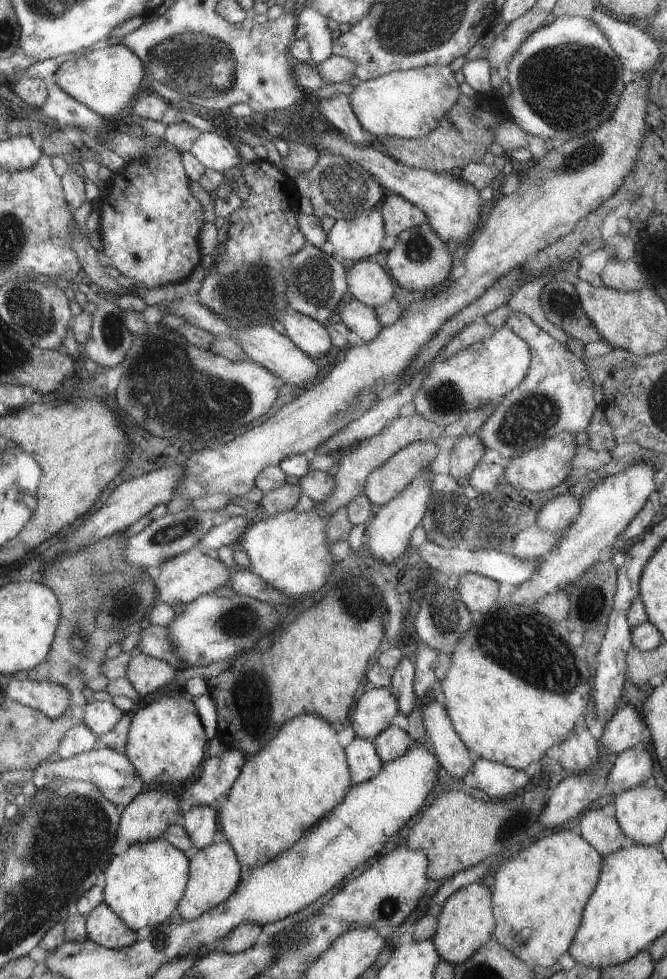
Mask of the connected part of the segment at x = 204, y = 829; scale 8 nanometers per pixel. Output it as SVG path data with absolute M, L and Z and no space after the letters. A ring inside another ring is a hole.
M193 806L180 816L178 823L187 833L189 842L199 850L211 843L217 832L217 813L209 806Z

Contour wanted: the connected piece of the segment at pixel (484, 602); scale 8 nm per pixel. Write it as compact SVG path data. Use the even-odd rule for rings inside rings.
M465 573L457 580L457 592L469 612L487 610L497 598L498 584L482 574Z

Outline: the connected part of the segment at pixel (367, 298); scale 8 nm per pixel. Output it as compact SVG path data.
M359 260L346 271L346 286L353 298L371 308L393 299L393 283L385 270L371 260Z

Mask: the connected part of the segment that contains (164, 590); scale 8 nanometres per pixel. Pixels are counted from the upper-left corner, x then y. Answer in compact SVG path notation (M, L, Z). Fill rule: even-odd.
M194 547L165 560L165 563L159 564L157 566L157 576L152 576L152 582L157 600L171 607L174 604L185 605L197 596L213 593L215 588L227 587L229 569L225 568L218 559L212 560Z

